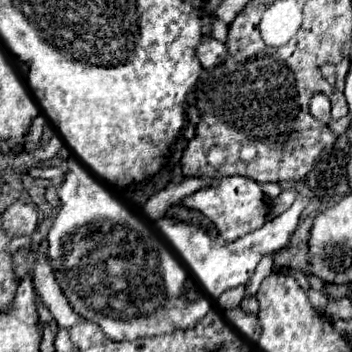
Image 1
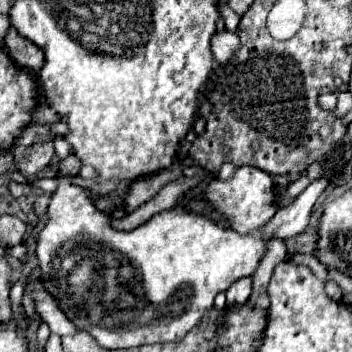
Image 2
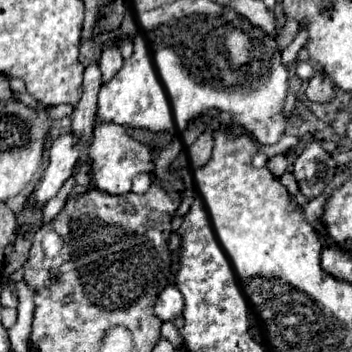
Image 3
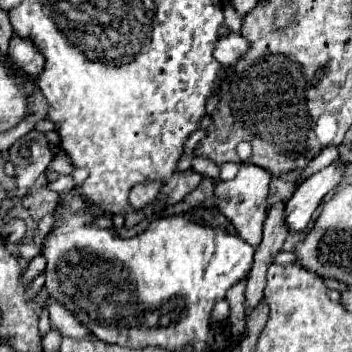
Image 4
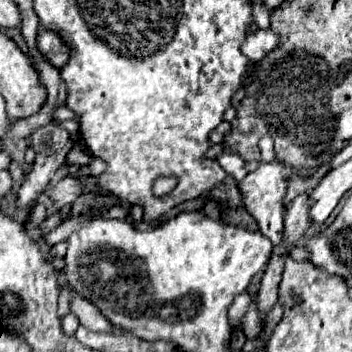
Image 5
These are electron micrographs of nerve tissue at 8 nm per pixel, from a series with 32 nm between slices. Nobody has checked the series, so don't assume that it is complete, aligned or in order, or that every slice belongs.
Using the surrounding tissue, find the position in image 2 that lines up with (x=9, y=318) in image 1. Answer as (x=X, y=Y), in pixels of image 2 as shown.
(x=3, y=324)

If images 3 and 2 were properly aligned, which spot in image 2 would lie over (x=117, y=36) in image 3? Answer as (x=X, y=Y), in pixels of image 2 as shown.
(x=226, y=320)

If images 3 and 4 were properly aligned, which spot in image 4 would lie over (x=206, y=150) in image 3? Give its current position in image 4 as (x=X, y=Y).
(x=134, y=193)

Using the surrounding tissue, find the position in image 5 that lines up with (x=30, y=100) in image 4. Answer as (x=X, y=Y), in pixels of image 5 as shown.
(x=54, y=89)

